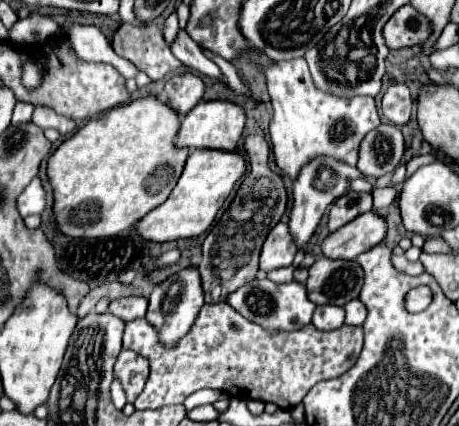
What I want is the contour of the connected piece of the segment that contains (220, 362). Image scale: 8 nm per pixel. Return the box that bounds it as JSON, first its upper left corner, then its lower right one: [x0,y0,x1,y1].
[122,302,362,410]

